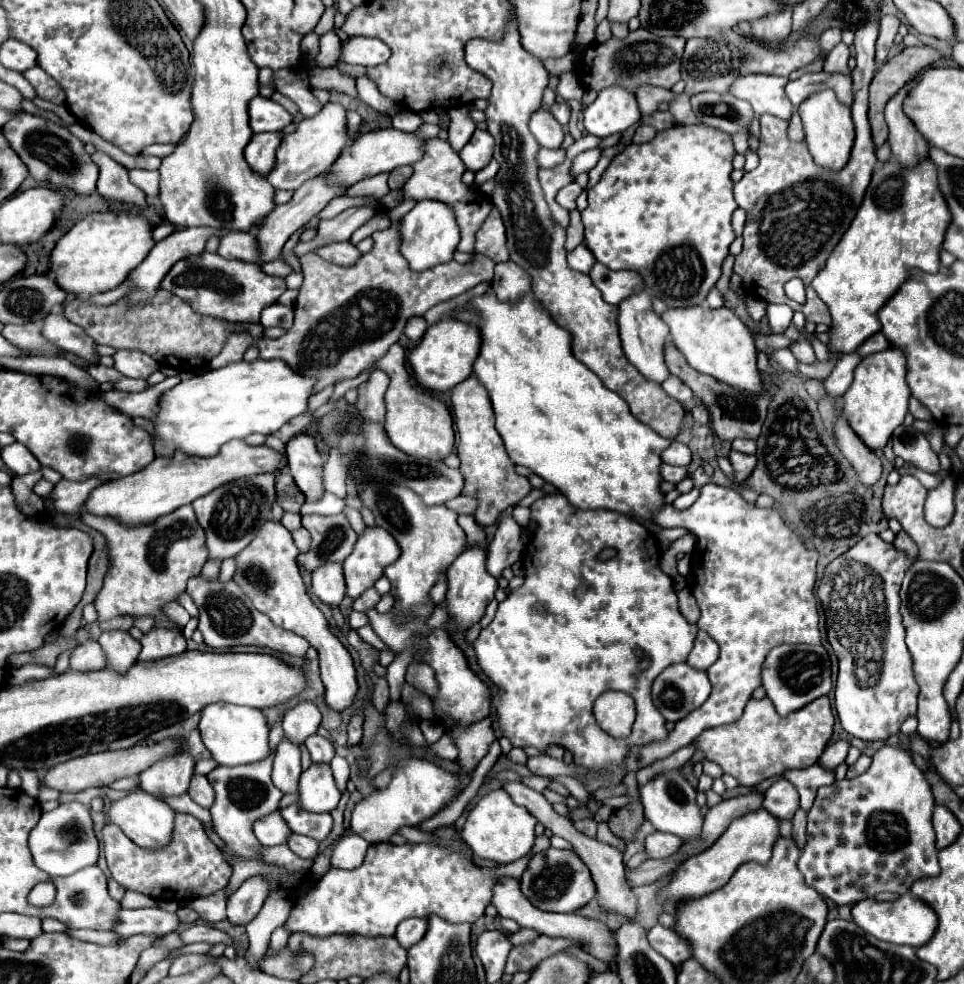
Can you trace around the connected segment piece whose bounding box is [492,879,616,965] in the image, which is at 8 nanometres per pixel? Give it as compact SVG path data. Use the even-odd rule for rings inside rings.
M502 879L500 883L496 883L492 905L498 909L500 917L514 919L520 927L534 929L540 935L548 935L548 937L572 939L572 941L580 943L584 947L584 951L590 953L592 957L596 957L596 959L600 959L600 961L604 961L608 965L616 963L616 939L614 939L614 933L608 929L608 925L604 925L598 919L582 917L582 915L576 915L576 913L548 913L548 911L540 911L540 909L532 907L532 903L524 897L524 893L520 891L520 883L516 879Z

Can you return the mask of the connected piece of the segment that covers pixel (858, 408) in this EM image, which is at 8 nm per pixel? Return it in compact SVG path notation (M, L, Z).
M888 347L888 351L880 351L876 355L864 357L854 369L854 381L850 389L844 393L844 417L856 435L870 447L882 449L890 439L892 431L902 425L908 413L910 387L906 383L906 361L904 353L898 347Z

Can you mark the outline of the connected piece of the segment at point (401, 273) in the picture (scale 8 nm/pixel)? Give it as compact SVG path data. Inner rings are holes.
M392 223L390 229L386 231L376 231L372 233L374 247L370 253L362 255L360 261L352 267L340 267L334 263L328 263L316 253L308 253L300 259L302 273L304 273L304 283L300 287L300 295L296 299L296 317L294 325L282 335L280 339L266 339L260 337L258 341L258 351L260 359L270 361L270 359L284 359L288 367L294 371L300 371L300 375L312 375L316 379L314 383L314 393L326 389L328 385L336 385L344 379L354 379L362 371L372 369L372 365L398 341L398 337L404 331L404 325L410 317L414 315L424 315L430 307L436 303L448 301L468 289L472 289L478 283L492 281L494 275L494 265L492 259L486 255L476 253L474 259L466 265L460 265L456 261L448 261L442 265L436 265L428 271L414 273L408 269L406 259L398 251L398 223Z

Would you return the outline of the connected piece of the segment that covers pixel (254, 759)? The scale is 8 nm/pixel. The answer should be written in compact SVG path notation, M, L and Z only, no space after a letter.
M214 703L202 709L202 719L198 727L206 749L212 753L218 765L258 763L260 759L266 759L268 755L272 755L272 749L268 745L268 723L260 709Z

